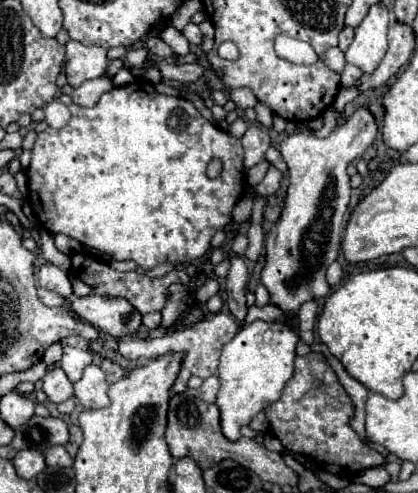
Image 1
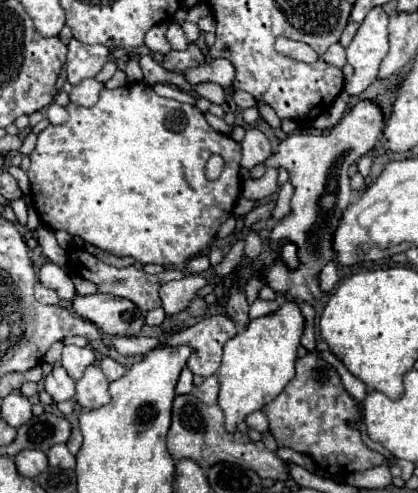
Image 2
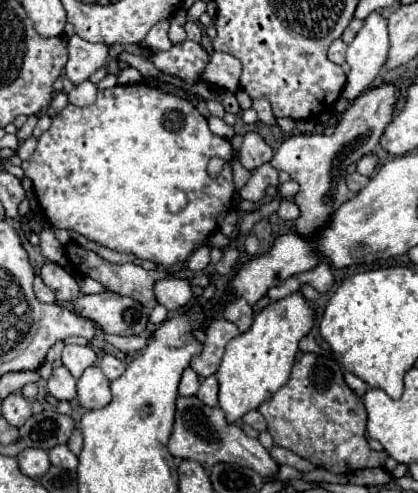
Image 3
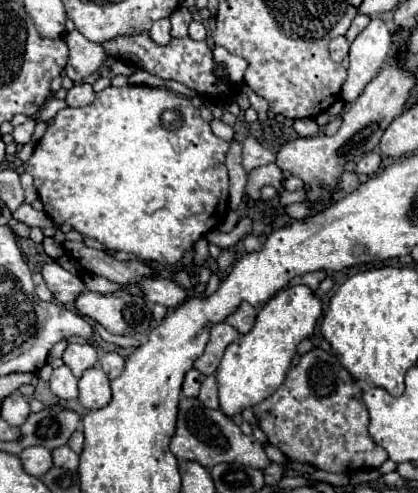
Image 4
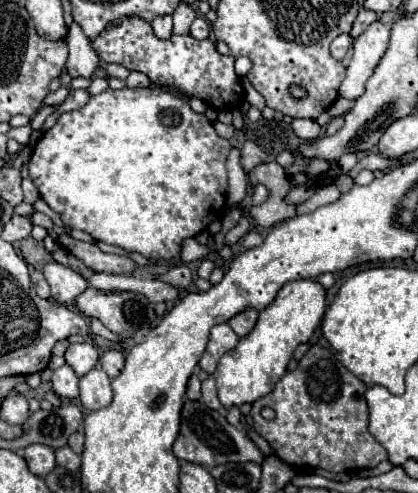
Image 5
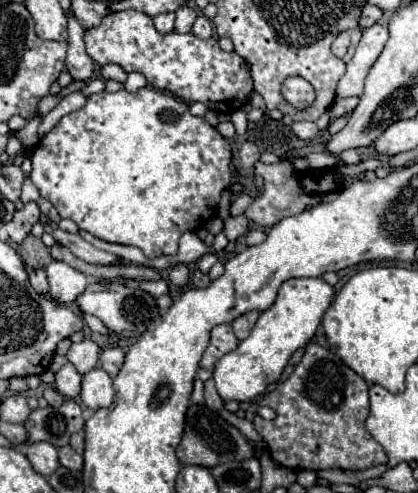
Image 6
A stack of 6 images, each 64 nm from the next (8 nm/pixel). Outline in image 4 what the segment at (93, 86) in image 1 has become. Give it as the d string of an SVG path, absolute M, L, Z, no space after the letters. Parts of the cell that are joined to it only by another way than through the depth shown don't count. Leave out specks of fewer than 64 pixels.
M80 84L68 90L68 98L66 98L66 106L72 108L80 108L80 106L88 106L92 100L96 98L94 90L90 84Z

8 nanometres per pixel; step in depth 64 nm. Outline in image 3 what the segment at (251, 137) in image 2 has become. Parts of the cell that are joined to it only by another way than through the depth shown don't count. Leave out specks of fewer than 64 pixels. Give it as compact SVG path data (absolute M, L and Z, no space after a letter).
M248 132L244 136L242 148L240 148L240 162L246 170L254 170L254 168L270 162L272 156L274 156L272 148L256 132Z

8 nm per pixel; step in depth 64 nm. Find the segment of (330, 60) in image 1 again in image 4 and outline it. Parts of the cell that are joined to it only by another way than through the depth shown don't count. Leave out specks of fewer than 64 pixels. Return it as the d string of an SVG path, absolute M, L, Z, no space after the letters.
M338 36L330 42L330 56L334 62L342 62L348 56L350 50L350 42L346 40L346 36Z

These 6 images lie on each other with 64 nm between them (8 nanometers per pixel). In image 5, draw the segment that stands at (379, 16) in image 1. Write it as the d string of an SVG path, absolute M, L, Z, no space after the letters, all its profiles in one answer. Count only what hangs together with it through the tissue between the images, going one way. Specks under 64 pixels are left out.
M374 22L364 34L356 38L352 62L338 90L342 98L356 100L364 94L366 80L372 76L376 64L380 62L382 54L388 48L388 36L390 36L390 28L382 22Z

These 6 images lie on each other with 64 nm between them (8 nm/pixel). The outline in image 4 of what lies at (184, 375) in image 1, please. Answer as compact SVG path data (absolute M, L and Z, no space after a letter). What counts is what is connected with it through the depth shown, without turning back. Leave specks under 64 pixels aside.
M192 368L186 378L184 378L184 386L182 386L182 396L186 398L196 398L200 390L200 372L196 368Z

